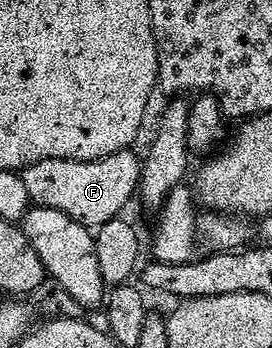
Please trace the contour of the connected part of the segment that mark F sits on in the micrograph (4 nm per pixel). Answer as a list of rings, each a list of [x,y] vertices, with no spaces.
[[[133,151],[116,153],[101,161],[43,159],[26,165],[21,178],[27,183],[27,195],[31,195],[36,208],[63,211],[63,215],[81,225],[100,227],[118,220],[129,200],[138,196],[142,164],[142,158],[136,157]]]

